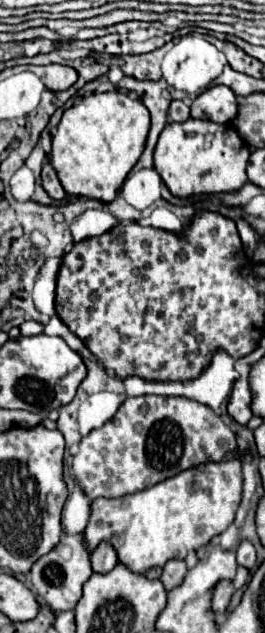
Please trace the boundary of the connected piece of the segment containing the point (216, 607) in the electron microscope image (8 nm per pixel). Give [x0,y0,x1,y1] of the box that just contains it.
[211,580,233,616]

